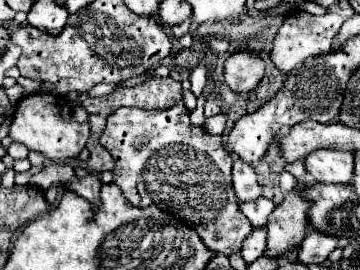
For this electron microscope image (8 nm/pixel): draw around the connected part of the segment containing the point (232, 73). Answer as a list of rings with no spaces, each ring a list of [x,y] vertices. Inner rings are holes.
[[[240,49],[238,53],[230,55],[224,63],[224,81],[236,93],[252,91],[262,77],[264,61],[248,49]]]

